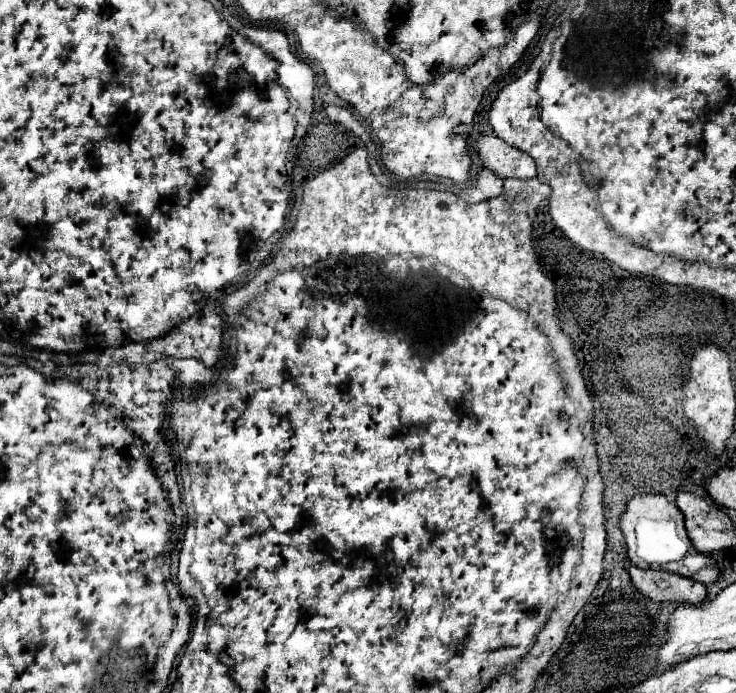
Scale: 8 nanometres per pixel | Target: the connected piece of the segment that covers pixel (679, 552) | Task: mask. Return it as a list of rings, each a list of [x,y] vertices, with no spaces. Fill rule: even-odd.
[[[634,494],[628,500],[624,514],[620,516],[620,530],[624,534],[626,546],[628,540],[632,540],[636,546],[636,556],[642,558],[646,564],[678,562],[686,556],[686,550],[690,546],[688,534],[684,530],[682,512],[678,512],[678,508],[662,494]]]

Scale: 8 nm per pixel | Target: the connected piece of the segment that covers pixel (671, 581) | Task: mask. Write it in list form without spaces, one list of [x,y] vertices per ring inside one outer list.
[[[624,560],[624,568],[628,570],[634,586],[648,598],[656,602],[690,602],[696,604],[706,598],[704,584],[678,576],[664,570],[644,570],[644,568],[632,568],[628,560]]]

